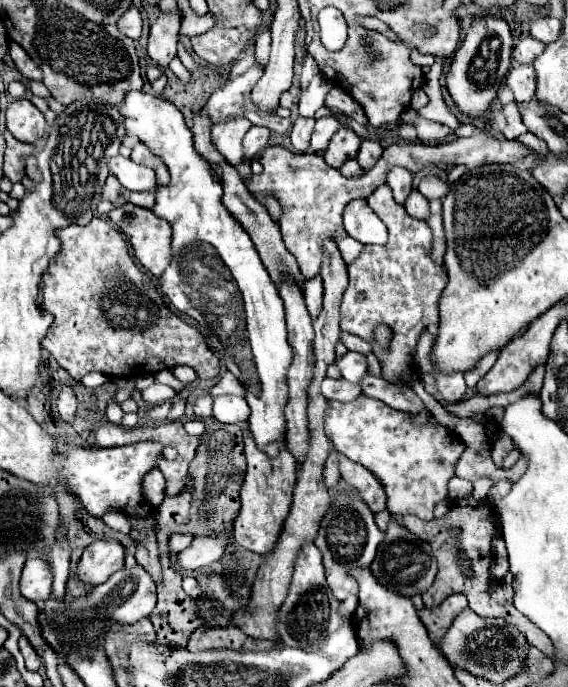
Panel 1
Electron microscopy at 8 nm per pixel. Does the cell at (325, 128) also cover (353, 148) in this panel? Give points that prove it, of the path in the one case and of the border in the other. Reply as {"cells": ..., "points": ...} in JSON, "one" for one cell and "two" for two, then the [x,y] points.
{"cells":"two","points":[[321,154],[329,147],[329,142],[331,141],[331,138],[333,138],[333,136],[337,133],[337,130],[339,130],[339,128],[341,127]]}

